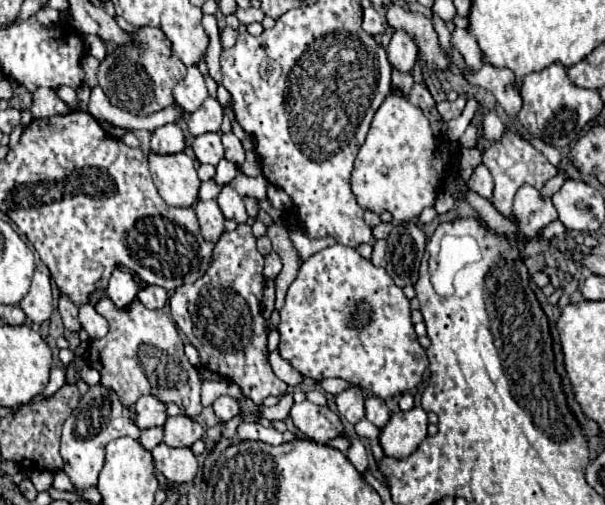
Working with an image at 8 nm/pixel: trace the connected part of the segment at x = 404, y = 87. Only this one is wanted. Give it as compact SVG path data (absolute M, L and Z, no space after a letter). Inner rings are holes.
M393 72L393 82L391 82L391 86L393 86L393 94L397 94L397 96L407 96L409 94L409 90L411 90L411 86L413 86L413 76L411 74L401 74L401 72Z

